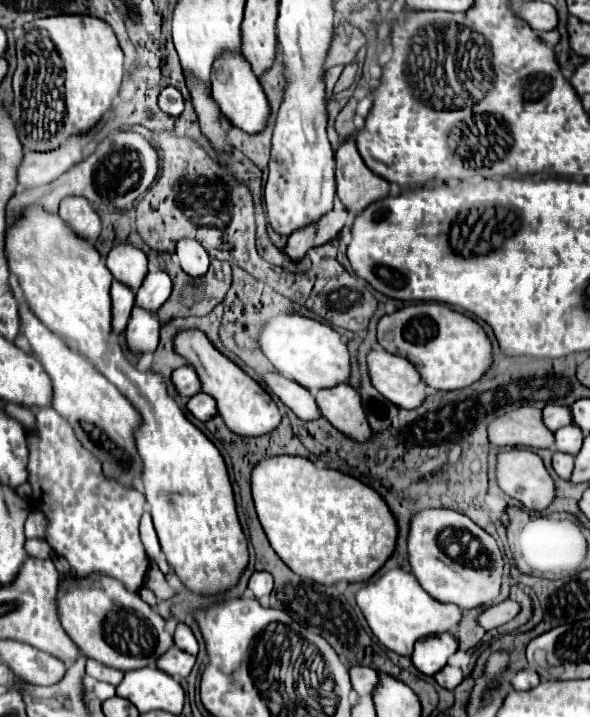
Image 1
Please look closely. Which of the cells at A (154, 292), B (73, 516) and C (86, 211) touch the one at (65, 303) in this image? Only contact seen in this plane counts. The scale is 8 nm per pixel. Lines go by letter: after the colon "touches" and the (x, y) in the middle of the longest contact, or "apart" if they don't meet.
A: apart
B: touches (144, 497)
C: touches (72, 229)

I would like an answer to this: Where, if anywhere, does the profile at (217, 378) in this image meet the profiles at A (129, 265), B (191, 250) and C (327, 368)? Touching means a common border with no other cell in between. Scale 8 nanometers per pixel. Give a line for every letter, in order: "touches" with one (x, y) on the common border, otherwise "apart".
A: apart
B: apart
C: apart

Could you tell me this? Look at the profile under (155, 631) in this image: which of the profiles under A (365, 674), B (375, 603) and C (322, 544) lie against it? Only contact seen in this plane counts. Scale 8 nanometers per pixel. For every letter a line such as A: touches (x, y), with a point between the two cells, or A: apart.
A: apart
B: apart
C: apart

